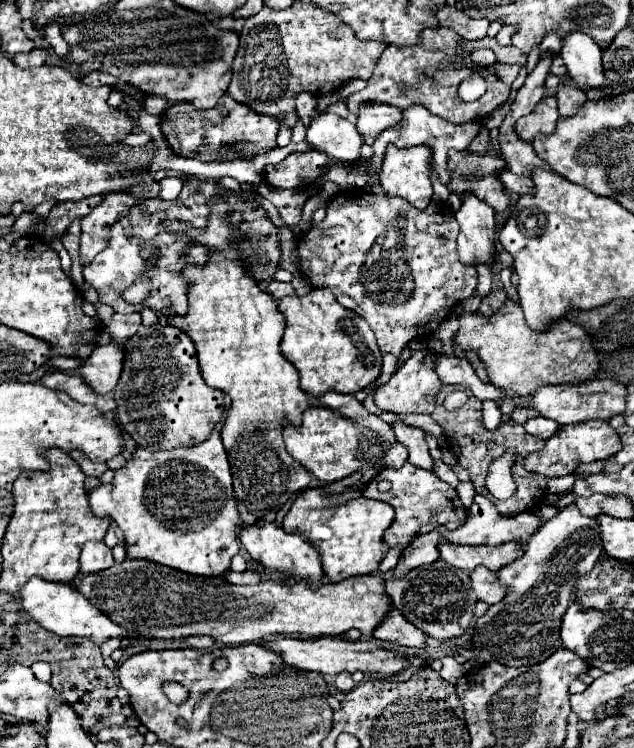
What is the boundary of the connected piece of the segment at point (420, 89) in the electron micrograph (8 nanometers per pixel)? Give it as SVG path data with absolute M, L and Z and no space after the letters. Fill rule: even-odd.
M436 27L436 29L428 29L422 35L422 41L416 47L406 47L406 49L396 49L396 47L386 47L382 57L378 59L378 65L374 69L372 79L368 79L368 85L350 95L346 99L346 107L352 115L358 115L358 107L362 103L386 103L386 105L394 105L400 109L414 105L424 105L430 113L450 121L450 123L464 123L464 121L472 121L472 119L484 119L488 117L496 107L500 107L502 103L508 101L510 97L510 87L504 85L494 73L486 75L486 83L488 83L488 91L484 93L484 97L480 97L474 103L464 103L458 95L458 85L472 75L472 71L482 71L478 65L474 65L470 61L470 53L460 53L460 45L462 45L462 37L458 33L454 33L452 29L444 29L444 27ZM442 63L460 63L460 69L438 69Z

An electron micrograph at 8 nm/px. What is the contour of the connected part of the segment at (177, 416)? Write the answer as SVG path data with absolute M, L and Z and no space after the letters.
M142 325L124 347L124 371L114 389L118 403L116 417L136 445L152 451L168 451L206 441L216 423L224 417L226 407L224 393L204 383L192 339L170 325Z

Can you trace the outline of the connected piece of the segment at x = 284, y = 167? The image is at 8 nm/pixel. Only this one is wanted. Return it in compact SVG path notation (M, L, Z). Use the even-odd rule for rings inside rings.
M322 151L290 153L282 163L266 167L266 183L280 189L306 189L320 177L328 155Z

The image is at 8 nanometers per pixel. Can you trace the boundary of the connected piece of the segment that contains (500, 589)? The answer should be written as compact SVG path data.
M476 567L476 571L470 573L470 579L472 579L472 589L476 591L476 597L488 605L500 603L508 593L508 587L504 587L498 581L498 575L488 571L486 567Z

